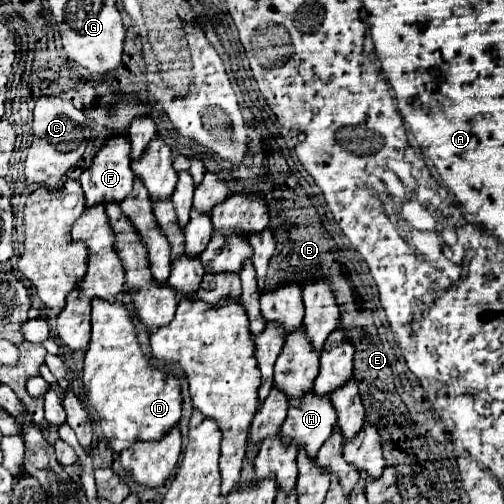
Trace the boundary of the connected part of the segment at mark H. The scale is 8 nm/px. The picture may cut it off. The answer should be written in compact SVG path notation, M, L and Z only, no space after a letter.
M308 390L308 394L302 398L292 398L288 404L288 416L282 426L284 440L304 446L308 456L314 458L336 424L332 400L328 394L320 398Z

